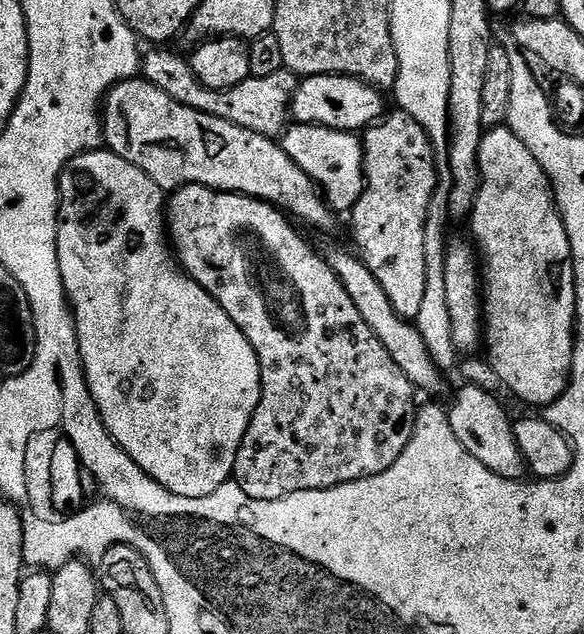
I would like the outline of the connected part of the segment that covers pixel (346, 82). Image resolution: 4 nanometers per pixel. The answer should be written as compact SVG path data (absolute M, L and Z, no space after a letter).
M344 73L335 75L315 75L304 78L298 84L293 96L291 117L299 125L322 125L339 131L357 133L380 122L386 116L382 90L369 85L357 77L347 77Z

